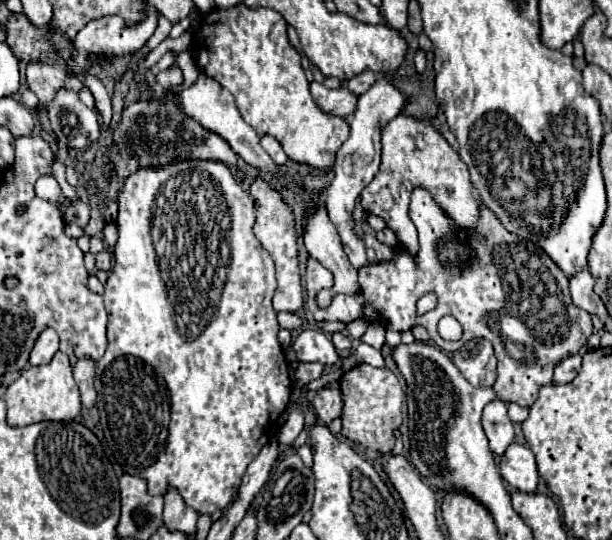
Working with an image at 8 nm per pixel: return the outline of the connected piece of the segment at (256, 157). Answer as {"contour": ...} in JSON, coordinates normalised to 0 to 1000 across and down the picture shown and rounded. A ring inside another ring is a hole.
{"contour":[[[327,137],[324,152],[320,152],[317,159],[310,159],[310,163],[304,163],[304,167],[297,167],[297,170],[291,174],[291,189],[294,189],[297,204],[301,204],[310,219],[324,222],[333,237],[340,237],[340,241],[359,248],[359,252],[379,270],[379,278],[382,278],[389,289],[395,289],[412,311],[418,311],[418,315],[425,315],[425,319],[435,319],[435,315],[444,319],[444,315],[451,315],[451,304],[448,304],[444,293],[435,285],[435,278],[425,270],[425,256],[422,256],[422,248],[415,244],[415,237],[408,237],[408,233],[395,222],[389,200],[386,200],[386,193],[382,193],[382,178],[379,178],[376,170],[369,170],[369,163],[363,163],[363,156],[356,156],[350,144],[340,144],[340,141],[333,141],[333,137]]]}

